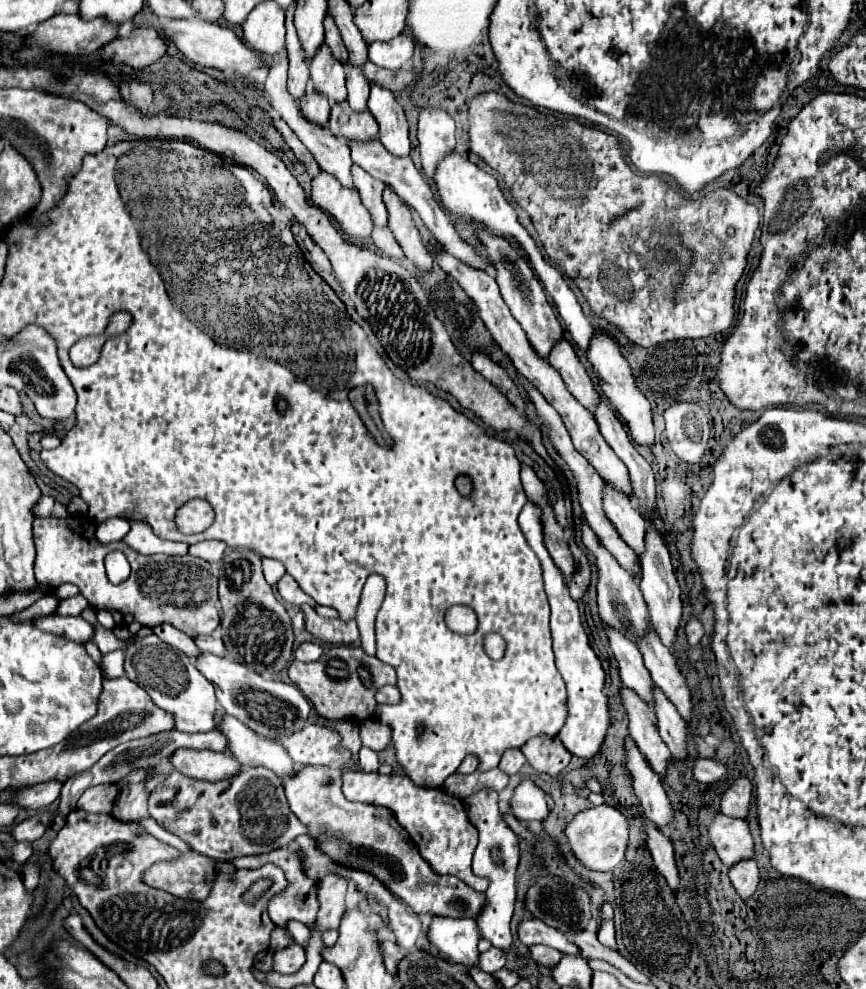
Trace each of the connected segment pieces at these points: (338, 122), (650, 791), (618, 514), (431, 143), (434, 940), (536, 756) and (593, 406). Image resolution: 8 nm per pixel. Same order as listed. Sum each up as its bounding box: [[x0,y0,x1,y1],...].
[[328,103,378,141],[622,737,672,831],[602,481,644,555],[418,109,454,179],[424,917,480,967],[520,735,572,777],[548,339,600,415]]

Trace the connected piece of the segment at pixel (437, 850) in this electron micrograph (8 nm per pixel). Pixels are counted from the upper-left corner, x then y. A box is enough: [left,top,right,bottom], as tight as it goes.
[342,767,486,891]

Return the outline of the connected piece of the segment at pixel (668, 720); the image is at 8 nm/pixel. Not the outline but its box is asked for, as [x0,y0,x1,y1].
[652,685,688,759]

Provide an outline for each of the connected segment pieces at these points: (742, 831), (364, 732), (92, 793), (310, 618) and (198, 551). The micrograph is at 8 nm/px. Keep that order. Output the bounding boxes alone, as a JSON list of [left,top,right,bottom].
[[708,813,752,867],[358,719,390,751],[78,785,116,811],[302,605,360,645],[190,541,226,563]]

